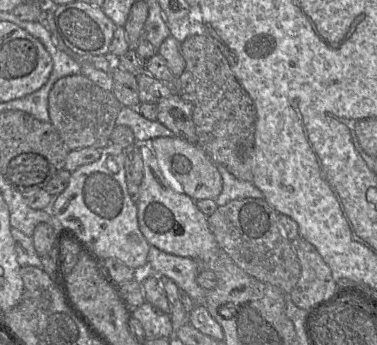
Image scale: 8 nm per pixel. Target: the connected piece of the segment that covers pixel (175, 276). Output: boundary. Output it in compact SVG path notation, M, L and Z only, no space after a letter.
M150 246L147 265L154 275L171 279L181 292L190 296L196 306L206 306L207 291L201 288L196 281L199 274L198 262L191 258L167 254Z

